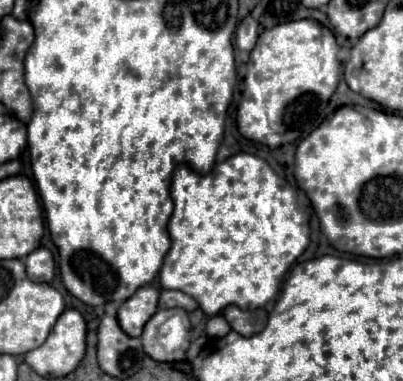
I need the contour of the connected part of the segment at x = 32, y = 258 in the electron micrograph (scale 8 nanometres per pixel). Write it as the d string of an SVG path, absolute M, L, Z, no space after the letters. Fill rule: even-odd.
M38 248L32 254L28 254L24 258L26 264L26 272L28 278L34 282L52 282L54 274L56 274L56 264L54 264L54 256L48 248Z

